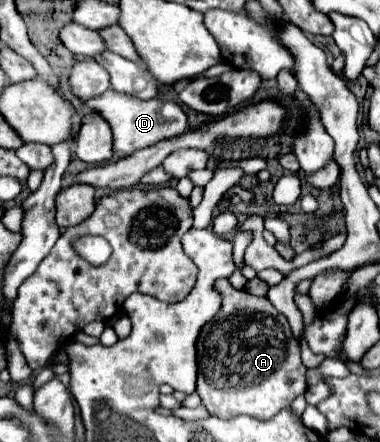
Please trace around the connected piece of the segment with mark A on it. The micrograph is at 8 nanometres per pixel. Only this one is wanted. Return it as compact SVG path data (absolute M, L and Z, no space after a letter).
M216 280L214 288L222 294L224 298L224 304L222 304L222 310L220 310L220 318L228 318L232 314L238 314L238 312L246 312L246 314L260 314L264 318L264 338L254 338L252 344L242 344L242 350L230 350L228 352L228 364L226 364L226 356L222 356L220 364L202 364L202 358L200 358L200 364L198 364L198 382L196 382L196 392L200 394L202 398L202 404L218 418L234 418L238 414L248 414L248 416L254 416L254 418L260 418L260 420L270 420L272 416L276 416L282 408L290 408L290 404L294 402L294 398L298 398L300 394L306 392L306 368L300 360L300 346L298 346L298 340L296 336L292 334L290 330L290 324L286 320L284 314L280 314L268 298L260 298L260 296L254 296L246 290L236 290L228 280Z

